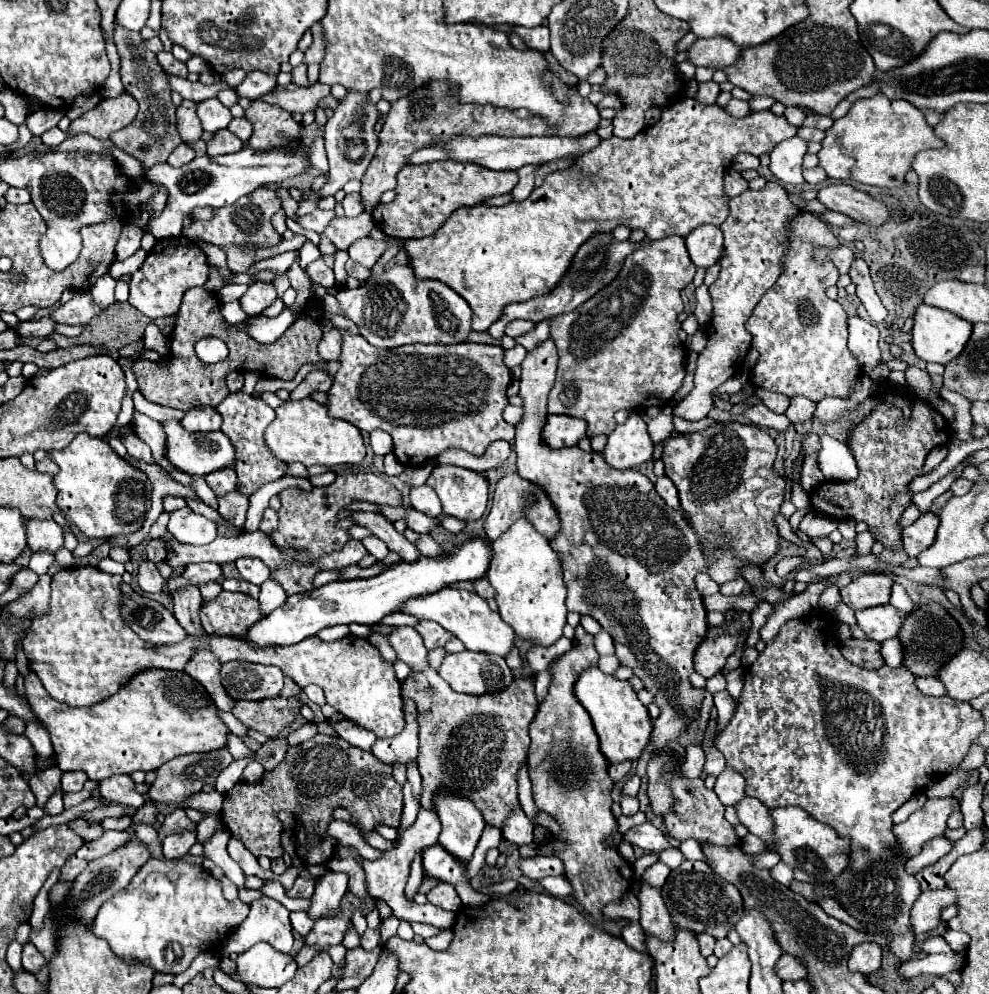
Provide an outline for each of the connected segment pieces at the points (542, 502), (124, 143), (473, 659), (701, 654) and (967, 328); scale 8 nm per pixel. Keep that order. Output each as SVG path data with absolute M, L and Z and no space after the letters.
M506 474L504 478L498 480L496 490L494 490L494 498L492 498L492 510L486 518L486 536L490 540L498 540L518 518L526 518L542 536L546 536L550 542L560 534L560 516L556 506L552 504L550 496L546 494L546 490L542 490L542 486L528 482L524 478L520 478L518 474Z
M120 26L114 28L114 40L118 46L118 54L122 60L122 84L124 88L138 100L140 110L138 116L134 118L132 124L128 124L126 128L114 132L110 136L112 144L116 148L120 148L122 152L134 156L136 160L140 160L144 174L148 174L148 170L156 164L164 164L166 158L172 154L172 150L182 142L178 132L176 132L176 108L172 104L172 96L170 96L170 86L166 82L166 78L162 78L162 66L156 60L156 54L148 52L148 50L140 50L144 38L140 34L130 34L128 30L122 30Z
M470 650L460 654L446 654L438 674L456 692L472 696L496 694L514 682L512 670L504 658Z
M736 612L736 620L742 624L742 628L736 634L726 634L716 640L704 640L694 656L694 670L700 672L704 678L712 678L722 672L726 658L734 654L734 650L746 640L748 630L752 626L750 614Z
M920 304L916 308L914 328L912 328L912 346L914 346L916 356L926 362L946 364L946 362L954 360L966 346L970 334L972 334L972 324L952 312L946 312L942 308L928 306L928 304Z

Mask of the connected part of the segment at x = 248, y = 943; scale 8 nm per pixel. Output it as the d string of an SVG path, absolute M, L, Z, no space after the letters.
M272 898L254 900L250 906L248 918L234 930L230 938L226 938L222 956L230 956L232 952L242 954L252 948L256 942L268 942L276 950L290 952L294 944L294 930L290 924L290 912Z

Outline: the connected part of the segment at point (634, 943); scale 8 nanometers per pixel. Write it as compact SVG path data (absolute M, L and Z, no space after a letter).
M628 924L624 930L622 930L622 938L634 948L634 950L640 950L644 954L648 954L648 948L646 948L646 936L642 934L642 928L640 924Z

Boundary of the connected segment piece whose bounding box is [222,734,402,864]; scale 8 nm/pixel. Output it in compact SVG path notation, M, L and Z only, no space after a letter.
M316 734L314 738L290 746L286 752L286 758L270 772L264 772L260 782L248 784L248 782L238 782L232 790L224 794L224 808L222 808L222 822L228 826L230 834L238 840L244 842L244 846L254 854L254 856L268 856L268 858L282 858L282 846L280 846L280 834L284 832L284 824L278 824L278 812L288 810L296 822L296 834L300 834L300 840L304 842L306 848L306 864L324 864L334 856L334 840L328 836L328 824L334 820L332 814L336 808L346 808L350 816L356 820L356 828L362 834L374 832L380 824L398 828L400 816L402 816L402 788L394 782L392 778L392 768L386 766L384 762L378 762L372 752L358 750L356 746L348 744L346 740L338 736L326 736L326 734Z

